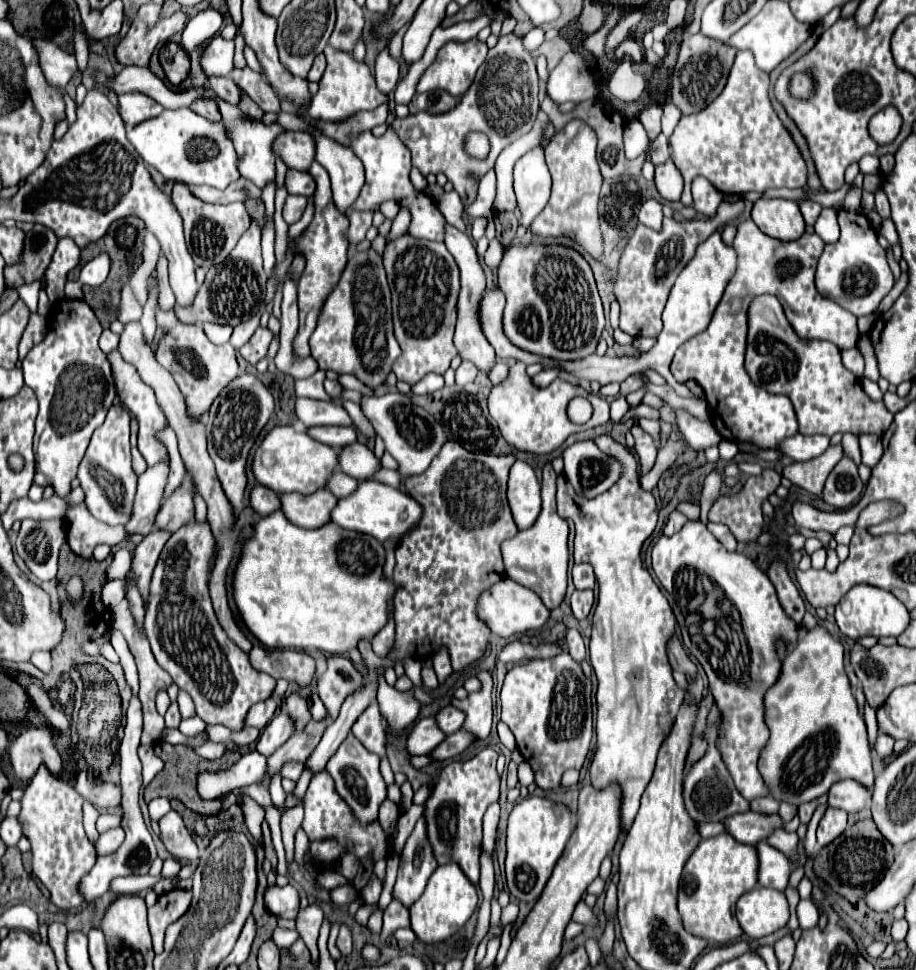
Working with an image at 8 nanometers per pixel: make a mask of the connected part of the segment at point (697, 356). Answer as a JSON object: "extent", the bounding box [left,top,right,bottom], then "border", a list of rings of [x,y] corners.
{"extent":[671,218,857,450],"border":[[[745,218],[737,224],[737,234],[735,234],[735,242],[733,248],[737,252],[737,268],[725,288],[725,294],[713,314],[711,324],[707,326],[705,332],[693,336],[691,340],[687,340],[685,344],[679,346],[679,350],[675,352],[673,364],[671,364],[671,372],[677,378],[677,382],[687,382],[687,378],[695,380],[707,394],[707,404],[709,404],[709,416],[713,420],[715,430],[719,432],[721,438],[731,440],[731,442],[751,442],[757,444],[761,448],[771,448],[775,450],[775,446],[787,438],[797,434],[797,420],[795,420],[795,412],[793,406],[789,402],[787,396],[777,396],[777,394],[769,394],[767,390],[755,386],[749,378],[749,374],[743,368],[743,358],[745,358],[745,340],[747,340],[747,308],[749,302],[759,296],[759,294],[773,294],[777,296],[777,300],[781,302],[785,315],[793,326],[795,334],[803,340],[829,340],[833,344],[839,346],[839,350],[845,348],[853,348],[857,346],[857,318],[839,308],[837,302],[823,298],[813,282],[815,276],[815,268],[817,268],[817,260],[823,252],[823,240],[817,234],[803,234],[797,240],[791,242],[781,242],[777,238],[771,238],[767,234],[763,234],[755,222],[751,218]]]}

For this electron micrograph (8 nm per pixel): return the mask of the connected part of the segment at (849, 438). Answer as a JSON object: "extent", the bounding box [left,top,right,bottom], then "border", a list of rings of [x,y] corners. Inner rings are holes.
{"extent":[841,434,861,464],"border":[[[843,434],[841,444],[845,450],[845,456],[849,456],[857,464],[861,464],[861,452],[859,452],[859,442],[857,442],[855,434]]]}

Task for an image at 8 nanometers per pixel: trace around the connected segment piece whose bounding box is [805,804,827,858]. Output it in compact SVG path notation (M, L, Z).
M823 804L823 806L819 806L819 808L817 808L817 812L813 814L813 818L811 818L809 826L807 826L807 836L805 836L805 856L807 856L807 858L811 858L811 856L815 854L815 850L817 850L815 830L817 830L817 824L819 824L819 820L821 820L821 816L823 816L825 808L827 808L825 804Z

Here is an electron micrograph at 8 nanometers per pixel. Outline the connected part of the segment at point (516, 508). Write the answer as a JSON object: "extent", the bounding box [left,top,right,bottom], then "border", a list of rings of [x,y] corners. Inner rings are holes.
{"extent":[507,460,541,530],"border":[[[517,460],[509,470],[507,502],[519,530],[527,530],[529,526],[533,526],[535,518],[539,516],[541,506],[539,494],[541,486],[533,468],[527,462]]]}

